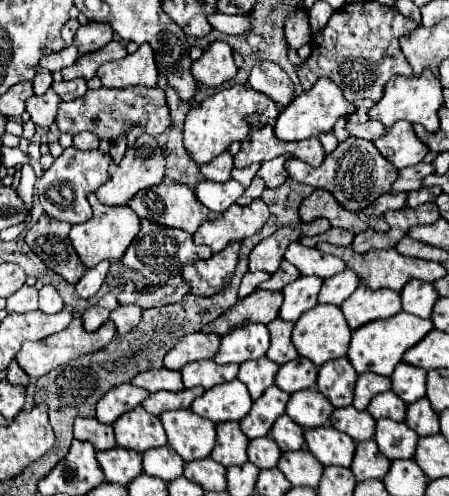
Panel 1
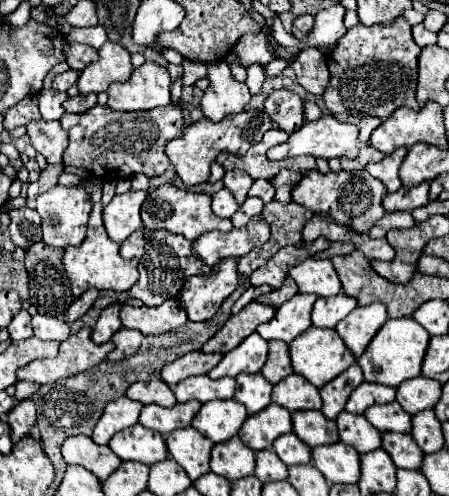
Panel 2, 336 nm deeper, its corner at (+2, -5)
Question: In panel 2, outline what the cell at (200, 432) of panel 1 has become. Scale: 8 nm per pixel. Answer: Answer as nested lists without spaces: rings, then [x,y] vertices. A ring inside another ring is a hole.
[[[190,426],[182,430],[172,430],[172,434],[168,434],[166,438],[166,446],[170,456],[186,470],[192,480],[210,472],[208,462],[214,442],[208,442],[208,438],[200,436],[196,428]]]

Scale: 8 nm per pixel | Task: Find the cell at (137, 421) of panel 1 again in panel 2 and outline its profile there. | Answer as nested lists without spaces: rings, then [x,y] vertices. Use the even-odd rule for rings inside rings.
[[[140,424],[120,430],[120,434],[114,434],[108,446],[122,460],[136,460],[146,466],[166,460],[168,456],[168,448],[162,434]]]

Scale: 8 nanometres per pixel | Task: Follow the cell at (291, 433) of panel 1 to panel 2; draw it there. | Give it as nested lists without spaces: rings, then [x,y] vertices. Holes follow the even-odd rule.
[[[284,434],[274,442],[274,450],[278,454],[278,458],[288,464],[308,464],[310,462],[310,448],[300,442],[300,438],[296,438],[296,434]]]

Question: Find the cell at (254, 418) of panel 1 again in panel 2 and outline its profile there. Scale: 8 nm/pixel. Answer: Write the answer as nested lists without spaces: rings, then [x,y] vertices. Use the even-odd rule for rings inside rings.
[[[270,404],[262,412],[248,416],[238,436],[248,448],[258,452],[272,448],[272,442],[288,432],[292,432],[290,410],[284,410],[284,406]]]

